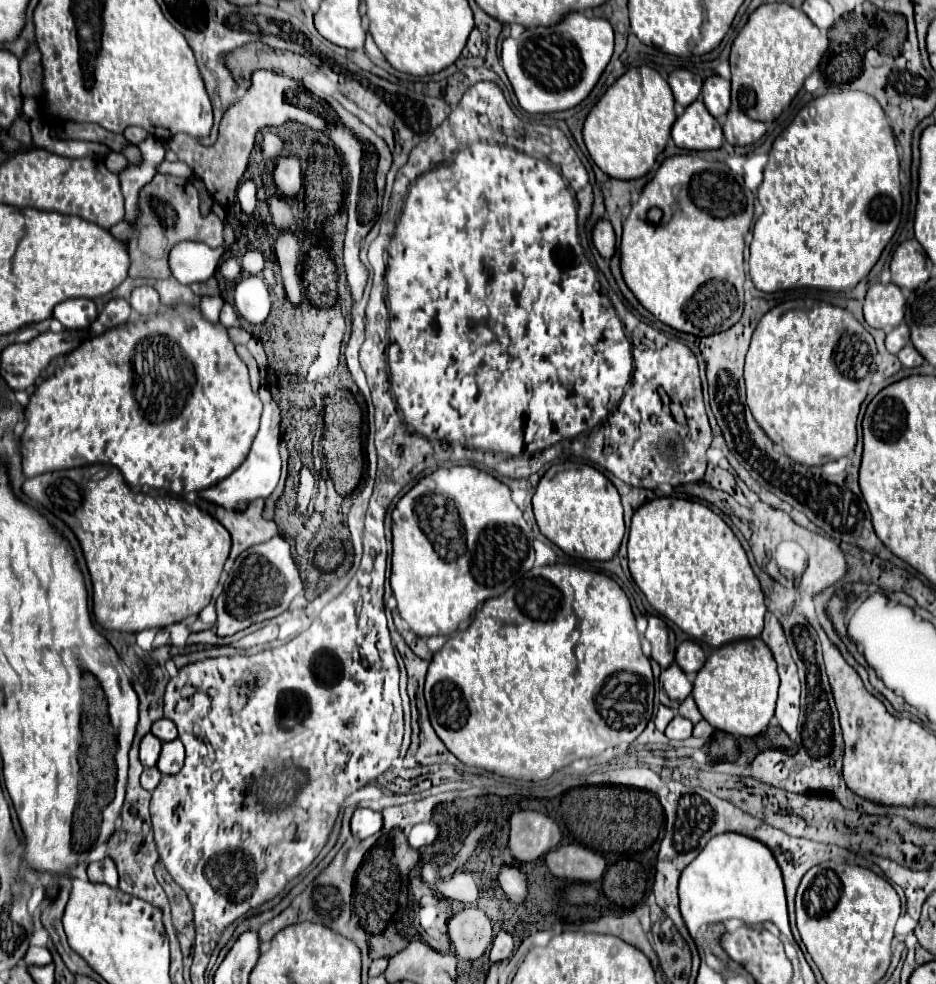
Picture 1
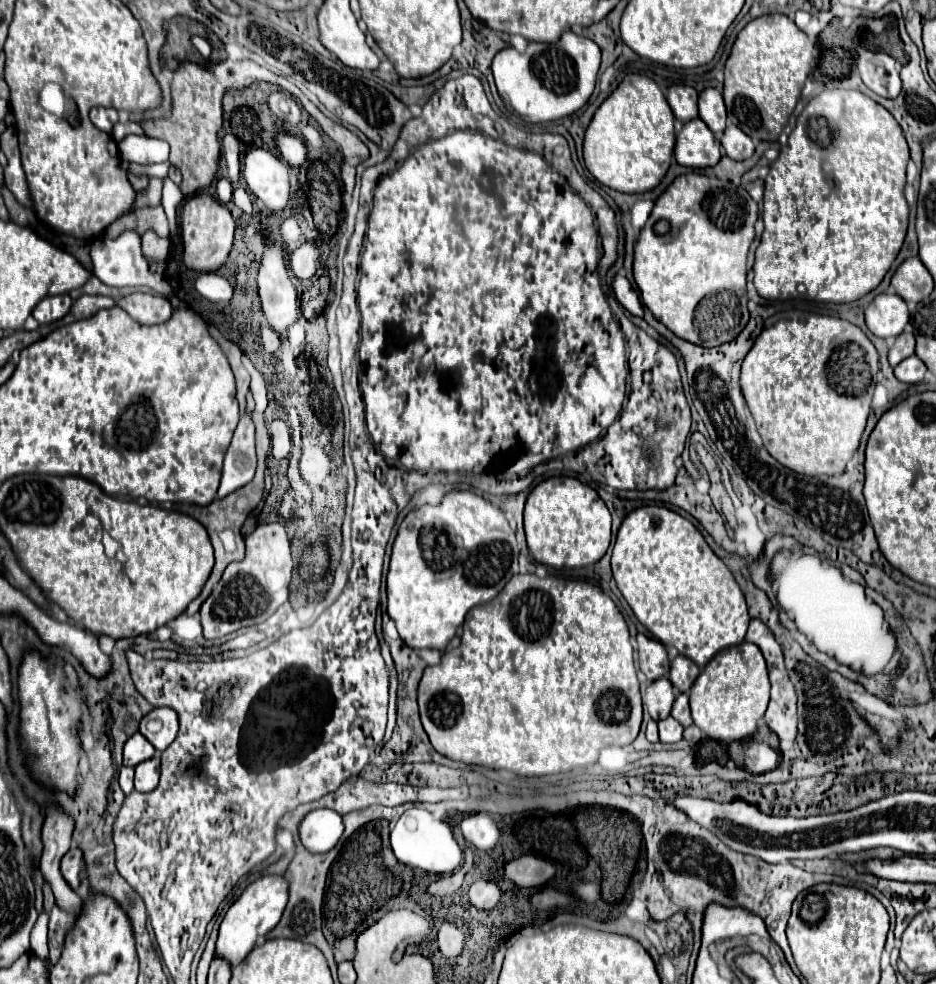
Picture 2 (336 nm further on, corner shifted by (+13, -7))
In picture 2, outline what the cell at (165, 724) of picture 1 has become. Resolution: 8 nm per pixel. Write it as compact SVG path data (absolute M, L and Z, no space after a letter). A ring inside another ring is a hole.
M153 708L141 722L139 732L155 746L155 750L163 752L177 736L179 722L177 714L171 708Z

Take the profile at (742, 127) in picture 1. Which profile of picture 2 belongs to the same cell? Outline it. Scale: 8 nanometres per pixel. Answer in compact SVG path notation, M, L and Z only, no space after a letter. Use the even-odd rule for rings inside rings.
M729 124L725 128L725 132L721 136L721 146L723 146L725 154L733 160L747 160L755 152L755 146L753 146L751 138L733 124Z

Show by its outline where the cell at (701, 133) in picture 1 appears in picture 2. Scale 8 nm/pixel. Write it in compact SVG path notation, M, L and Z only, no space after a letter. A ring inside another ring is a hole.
M693 118L677 134L675 160L689 168L715 166L721 158L721 144L701 118Z

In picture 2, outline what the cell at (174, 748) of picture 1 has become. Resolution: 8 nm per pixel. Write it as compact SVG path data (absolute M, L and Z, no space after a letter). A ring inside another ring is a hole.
M149 758L145 762L141 762L139 766L135 766L135 790L139 792L151 792L157 788L159 784L159 766L161 766L161 758Z

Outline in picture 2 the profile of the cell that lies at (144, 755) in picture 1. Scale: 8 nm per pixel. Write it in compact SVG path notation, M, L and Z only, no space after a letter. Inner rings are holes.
M135 732L127 742L125 742L125 752L123 752L123 764L125 766L137 766L143 760L149 760L155 756L155 748L149 744L145 736Z

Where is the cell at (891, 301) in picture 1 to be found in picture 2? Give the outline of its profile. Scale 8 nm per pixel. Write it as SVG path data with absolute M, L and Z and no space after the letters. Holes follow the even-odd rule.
M877 294L865 308L865 324L879 338L899 336L909 322L909 310L897 294Z

